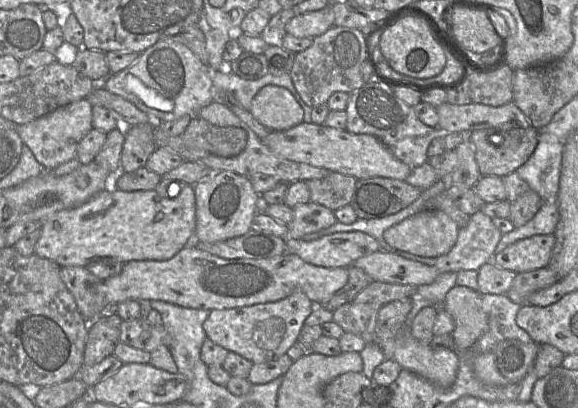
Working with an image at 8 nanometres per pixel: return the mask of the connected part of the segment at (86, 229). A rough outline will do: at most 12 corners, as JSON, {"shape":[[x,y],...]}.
{"shape":[[107,187],[44,219],[34,253],[60,267],[164,261],[195,236],[174,198]]}

